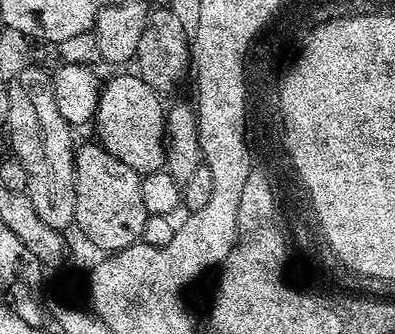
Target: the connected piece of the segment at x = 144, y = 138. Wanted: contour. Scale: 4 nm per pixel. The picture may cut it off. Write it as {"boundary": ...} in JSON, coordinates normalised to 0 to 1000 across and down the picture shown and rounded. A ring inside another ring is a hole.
{"boundary":[[[332,219],[304,222],[296,234],[284,234],[276,246],[266,243],[261,249],[246,311],[238,380],[243,377],[243,401],[253,410],[246,413],[251,434],[261,437],[268,455],[278,455],[278,467],[289,467],[289,479],[309,479],[309,491],[339,503],[339,515],[349,515],[362,527],[380,515],[418,506],[420,317],[405,308],[408,284],[400,272],[380,263],[380,251],[370,251],[370,240],[359,240],[352,219]]]}

